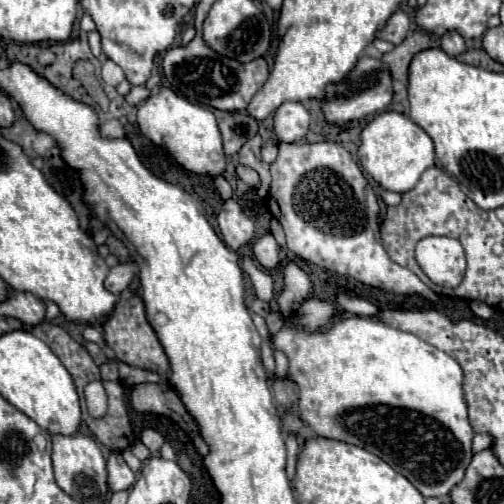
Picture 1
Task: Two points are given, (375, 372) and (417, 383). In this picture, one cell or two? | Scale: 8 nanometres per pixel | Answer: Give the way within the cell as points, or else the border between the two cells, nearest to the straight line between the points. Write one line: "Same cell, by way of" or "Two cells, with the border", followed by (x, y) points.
Same cell, by way of (396, 379)

